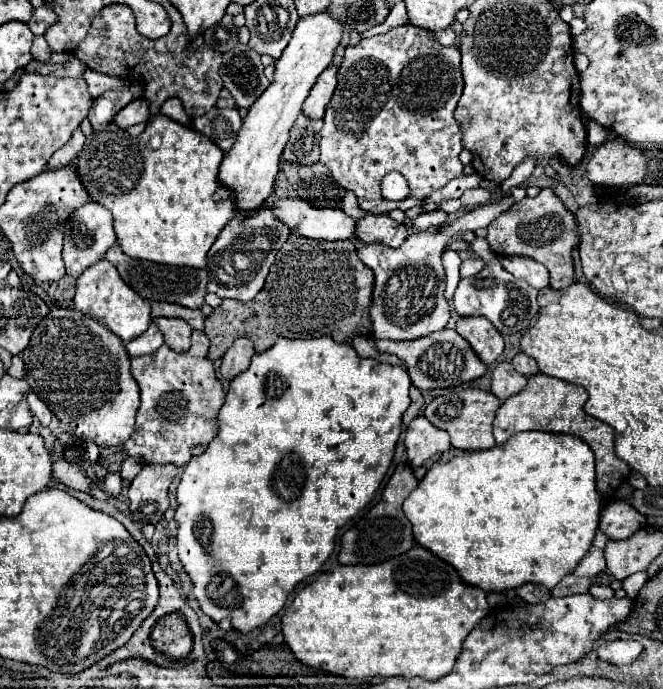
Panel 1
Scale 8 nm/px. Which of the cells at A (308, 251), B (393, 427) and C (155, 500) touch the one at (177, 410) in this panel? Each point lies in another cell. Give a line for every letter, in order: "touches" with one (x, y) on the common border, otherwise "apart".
A: touches (209, 346)
B: touches (214, 419)
C: touches (163, 465)

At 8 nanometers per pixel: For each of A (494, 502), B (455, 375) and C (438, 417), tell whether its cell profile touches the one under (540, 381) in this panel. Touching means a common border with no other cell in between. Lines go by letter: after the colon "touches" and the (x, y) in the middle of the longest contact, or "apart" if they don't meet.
A: touches (573, 436)
B: apart
C: touches (492, 423)

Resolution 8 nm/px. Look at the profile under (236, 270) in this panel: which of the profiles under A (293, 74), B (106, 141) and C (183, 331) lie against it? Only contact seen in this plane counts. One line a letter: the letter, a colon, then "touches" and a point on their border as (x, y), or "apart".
A: touches (251, 211)
B: touches (216, 238)
C: apart

